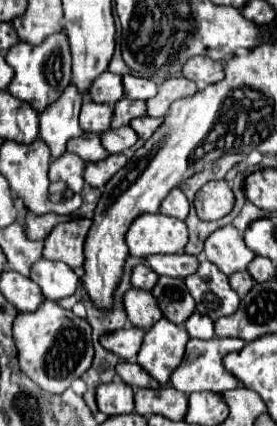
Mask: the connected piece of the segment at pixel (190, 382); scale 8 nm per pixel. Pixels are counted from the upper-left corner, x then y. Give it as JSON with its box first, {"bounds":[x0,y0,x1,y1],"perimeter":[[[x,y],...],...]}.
{"bounds":[171,337,245,393],"perimeter":[[[213,337],[213,339],[189,339],[187,343],[187,353],[181,361],[181,365],[173,371],[171,375],[171,385],[183,393],[195,393],[195,391],[213,391],[213,393],[225,393],[229,389],[237,387],[237,377],[229,373],[223,367],[223,357],[231,351],[237,351],[245,345],[243,339],[233,339],[233,337]]]}

